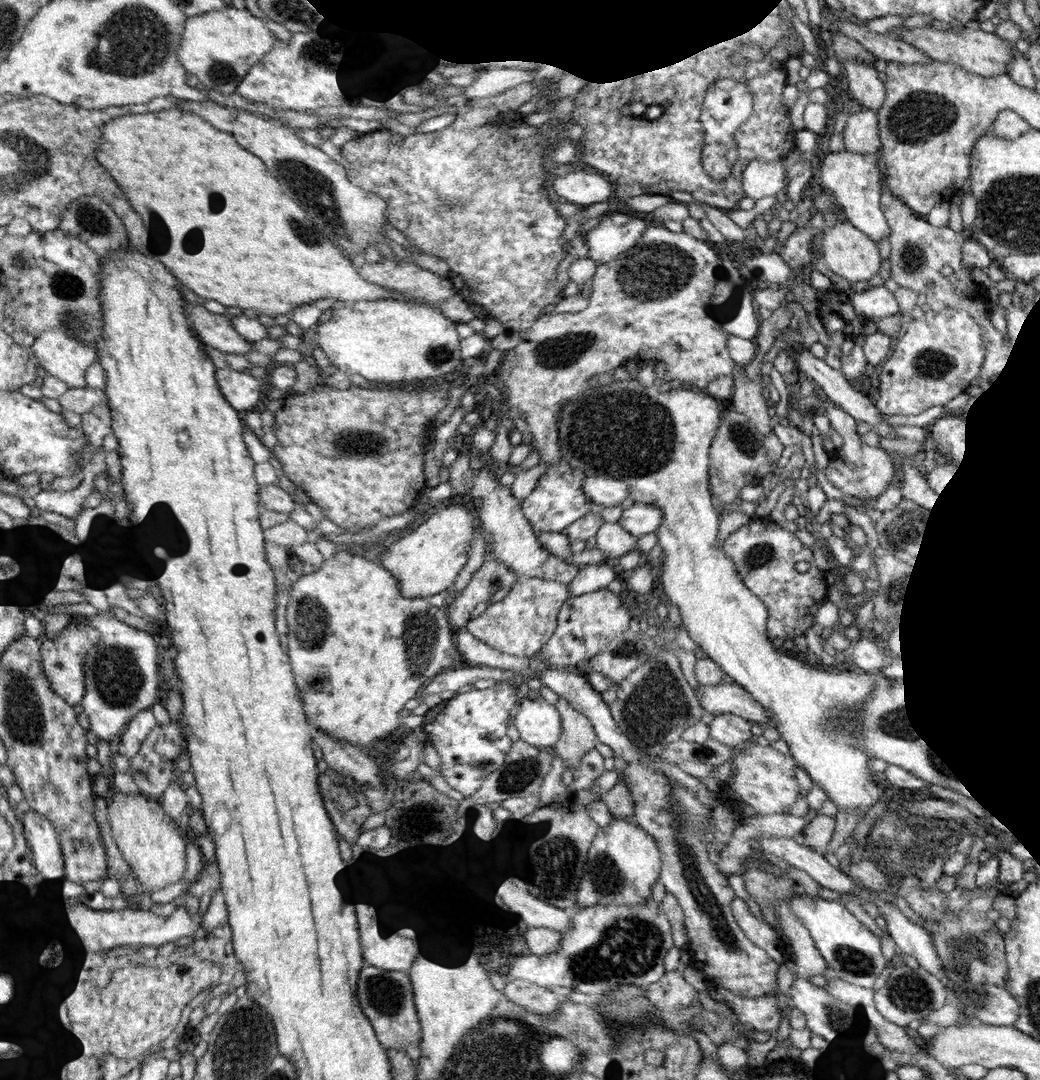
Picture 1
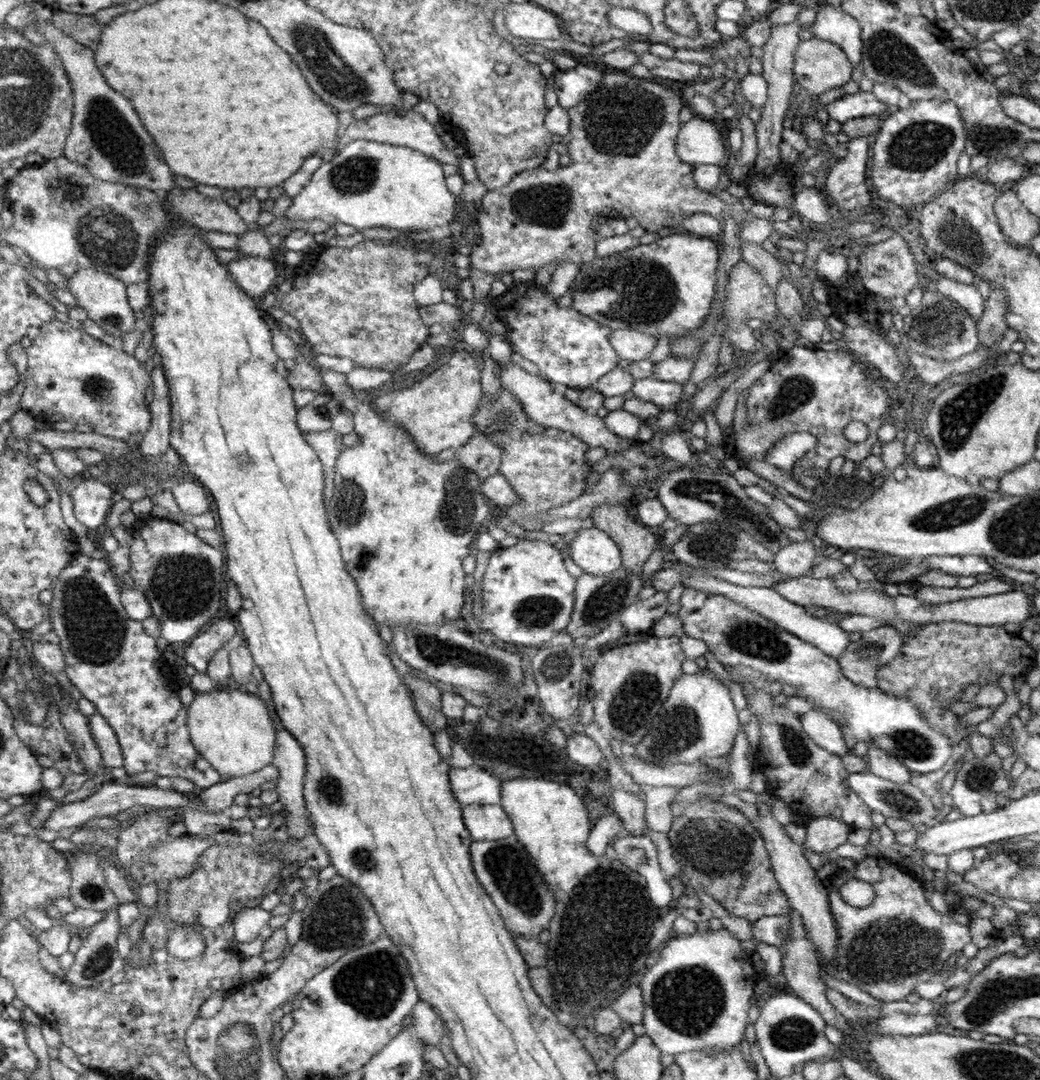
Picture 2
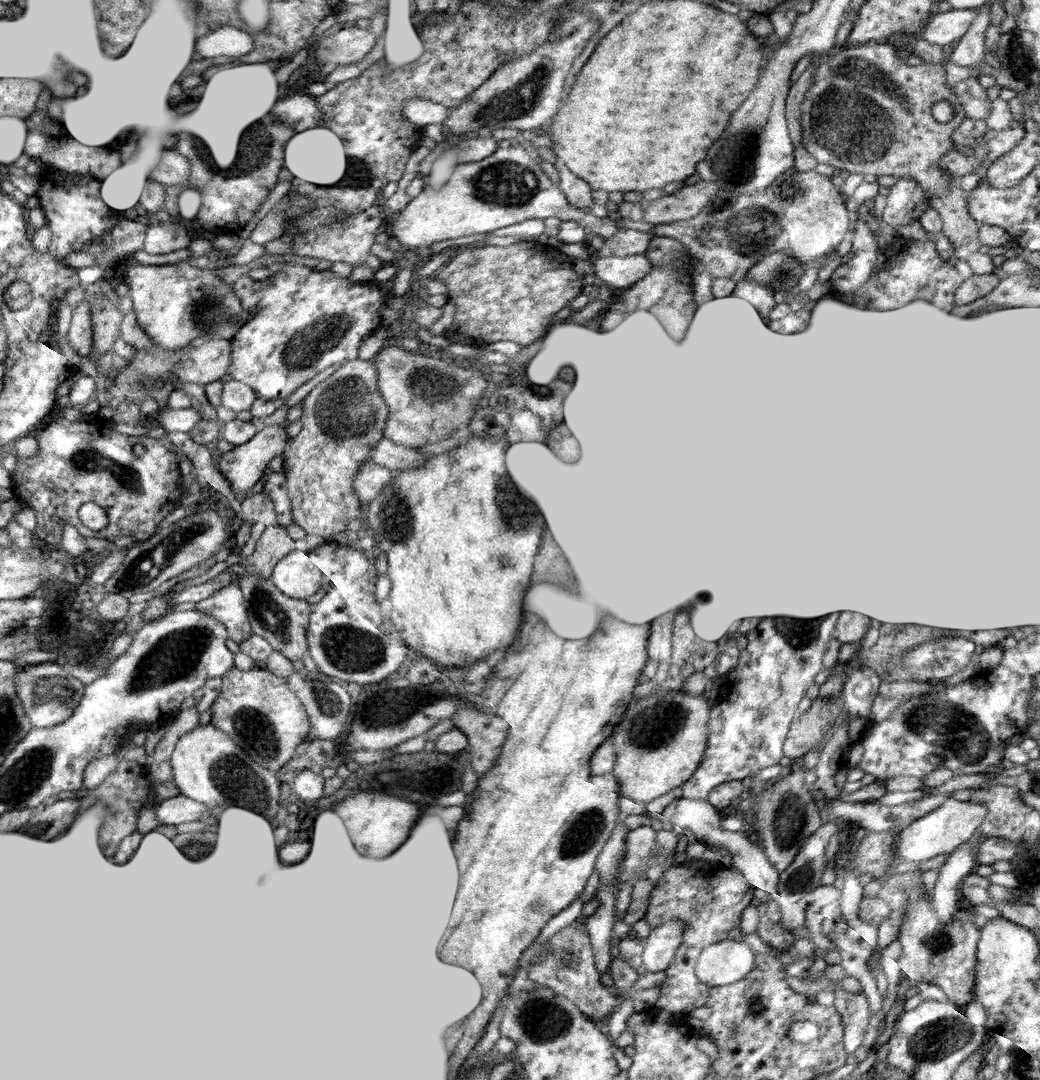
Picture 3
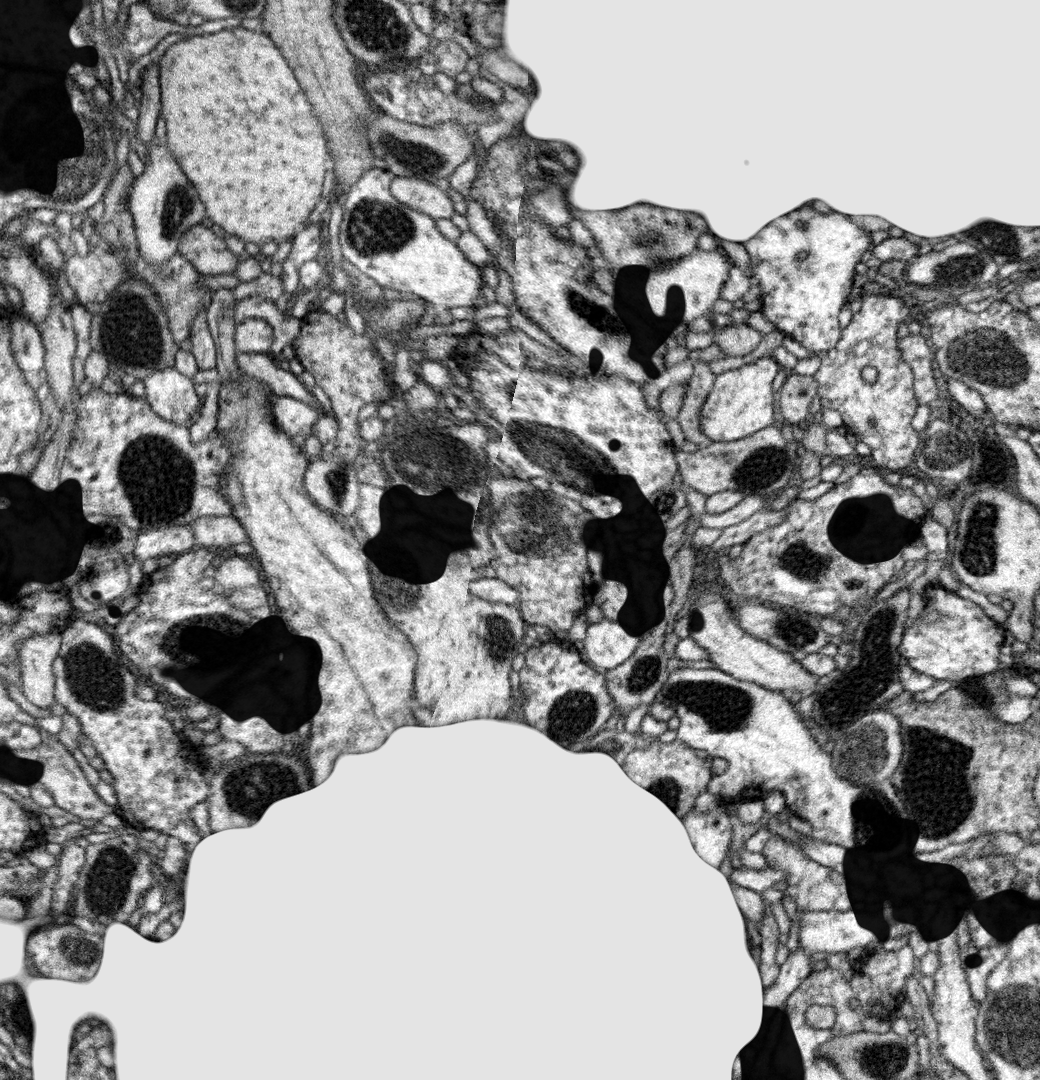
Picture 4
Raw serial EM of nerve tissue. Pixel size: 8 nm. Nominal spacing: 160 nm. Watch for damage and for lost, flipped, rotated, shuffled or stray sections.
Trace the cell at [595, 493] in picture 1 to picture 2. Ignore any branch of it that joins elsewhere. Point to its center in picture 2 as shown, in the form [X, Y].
[633, 346]

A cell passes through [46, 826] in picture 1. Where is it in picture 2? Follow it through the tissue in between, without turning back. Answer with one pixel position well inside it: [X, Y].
[105, 737]

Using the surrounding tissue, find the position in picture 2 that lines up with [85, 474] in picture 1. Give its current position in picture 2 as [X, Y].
[130, 399]

